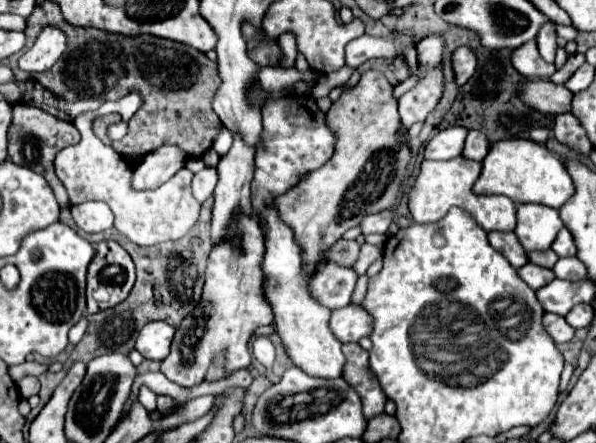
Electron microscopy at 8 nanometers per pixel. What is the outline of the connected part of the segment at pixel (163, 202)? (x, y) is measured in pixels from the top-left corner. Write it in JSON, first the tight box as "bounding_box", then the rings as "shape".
{"bounding_box":[55,92,201,246],"shape":[[[137,92],[127,94],[119,102],[103,102],[99,109],[93,112],[79,114],[73,120],[73,126],[81,134],[81,142],[75,146],[67,146],[55,156],[55,174],[67,188],[69,205],[67,208],[82,204],[86,201],[101,200],[109,204],[115,214],[115,228],[125,234],[131,242],[139,246],[151,246],[165,240],[177,240],[191,230],[195,220],[199,218],[201,204],[191,194],[191,178],[193,172],[189,168],[181,168],[169,182],[161,184],[157,190],[135,190],[131,186],[135,162],[121,158],[115,150],[105,145],[93,132],[93,120],[104,113],[119,112],[133,114],[139,110],[141,98]]]}

